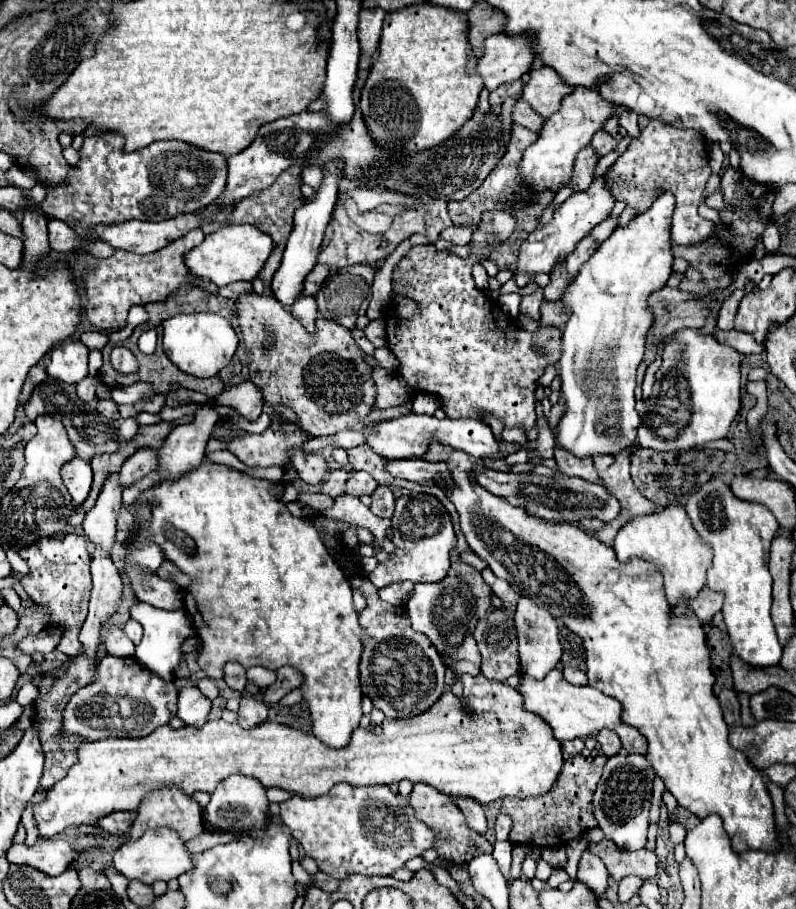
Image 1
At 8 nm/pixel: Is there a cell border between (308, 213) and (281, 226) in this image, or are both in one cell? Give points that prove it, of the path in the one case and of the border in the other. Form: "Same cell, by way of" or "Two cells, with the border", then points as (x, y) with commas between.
Two cells, with the border (269, 290), (274, 273), (276, 273), (281, 265), (284, 249), (293, 231), (294, 213), (306, 201)

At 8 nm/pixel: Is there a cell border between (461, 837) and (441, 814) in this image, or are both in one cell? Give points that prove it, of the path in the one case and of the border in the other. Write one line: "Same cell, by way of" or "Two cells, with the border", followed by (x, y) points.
Same cell, by way of (453, 823)

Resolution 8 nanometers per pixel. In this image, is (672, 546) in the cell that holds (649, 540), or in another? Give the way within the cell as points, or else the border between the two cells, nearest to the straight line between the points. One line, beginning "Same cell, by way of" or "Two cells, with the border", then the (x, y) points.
Same cell, by way of (660, 545)

